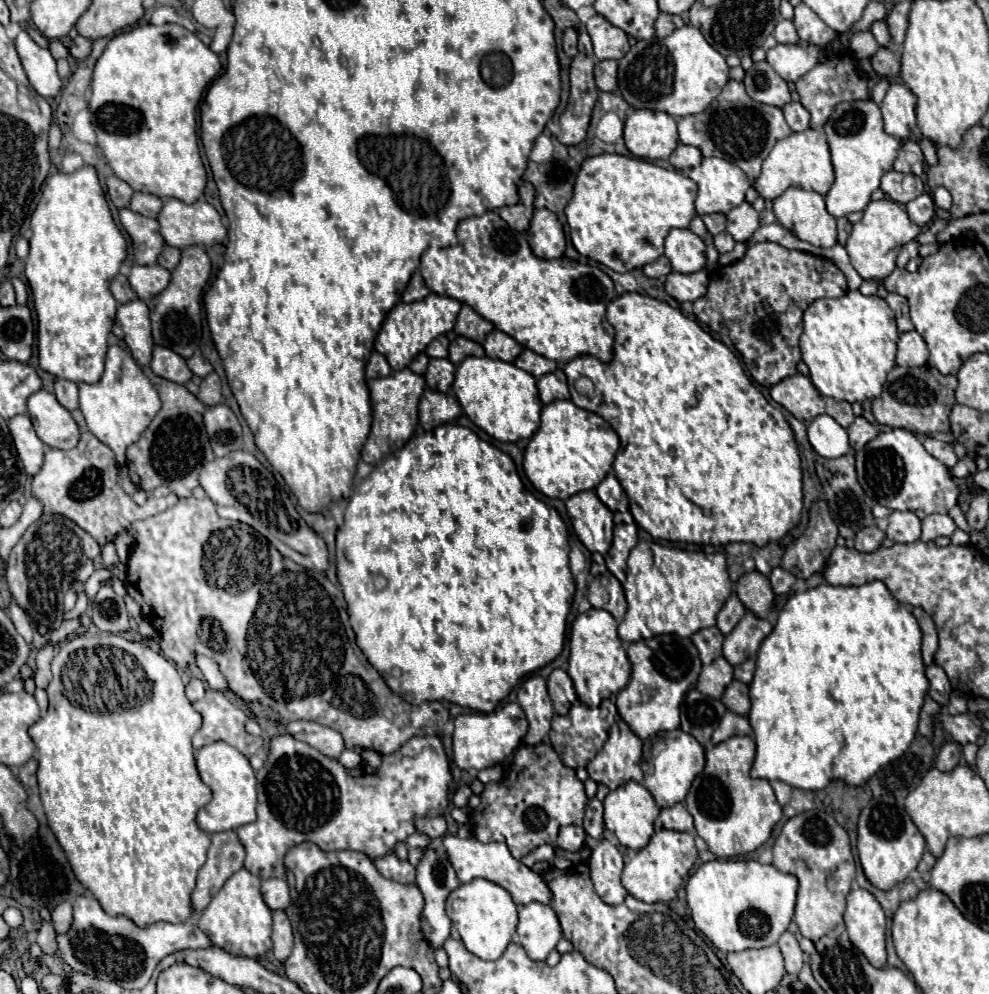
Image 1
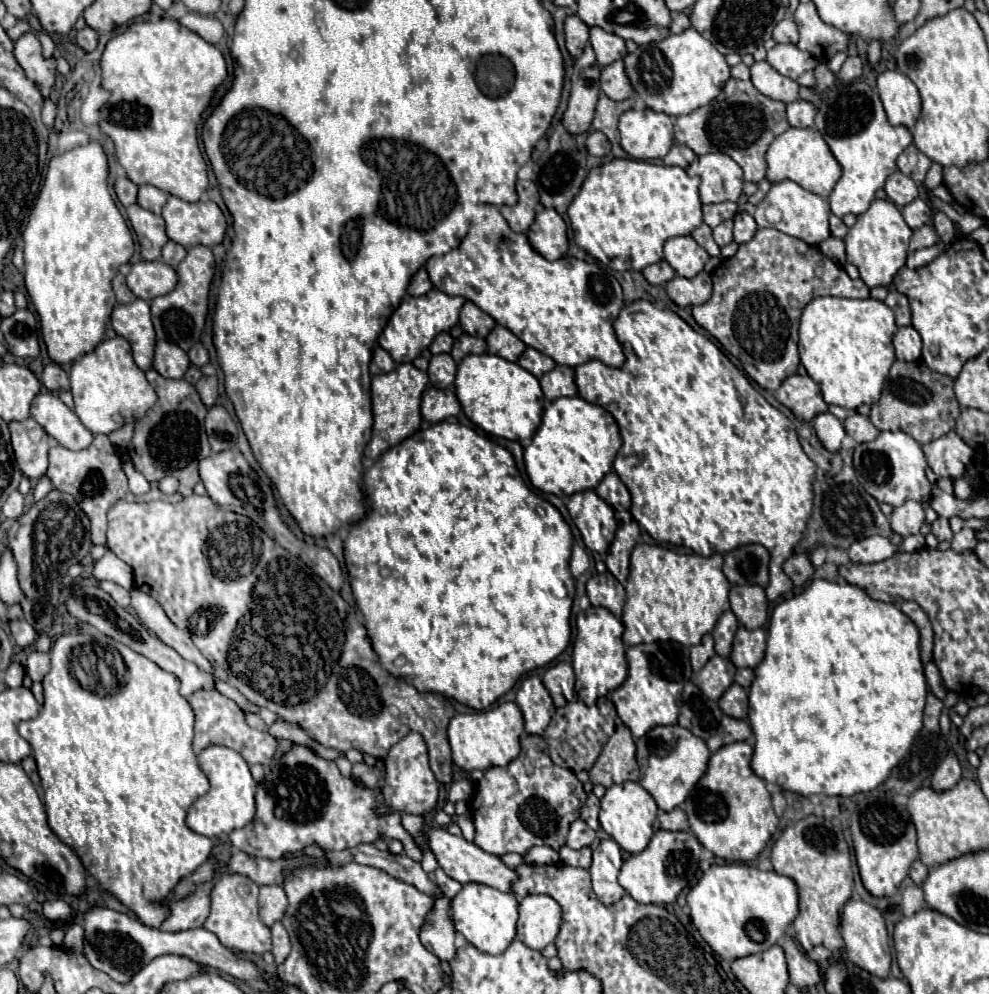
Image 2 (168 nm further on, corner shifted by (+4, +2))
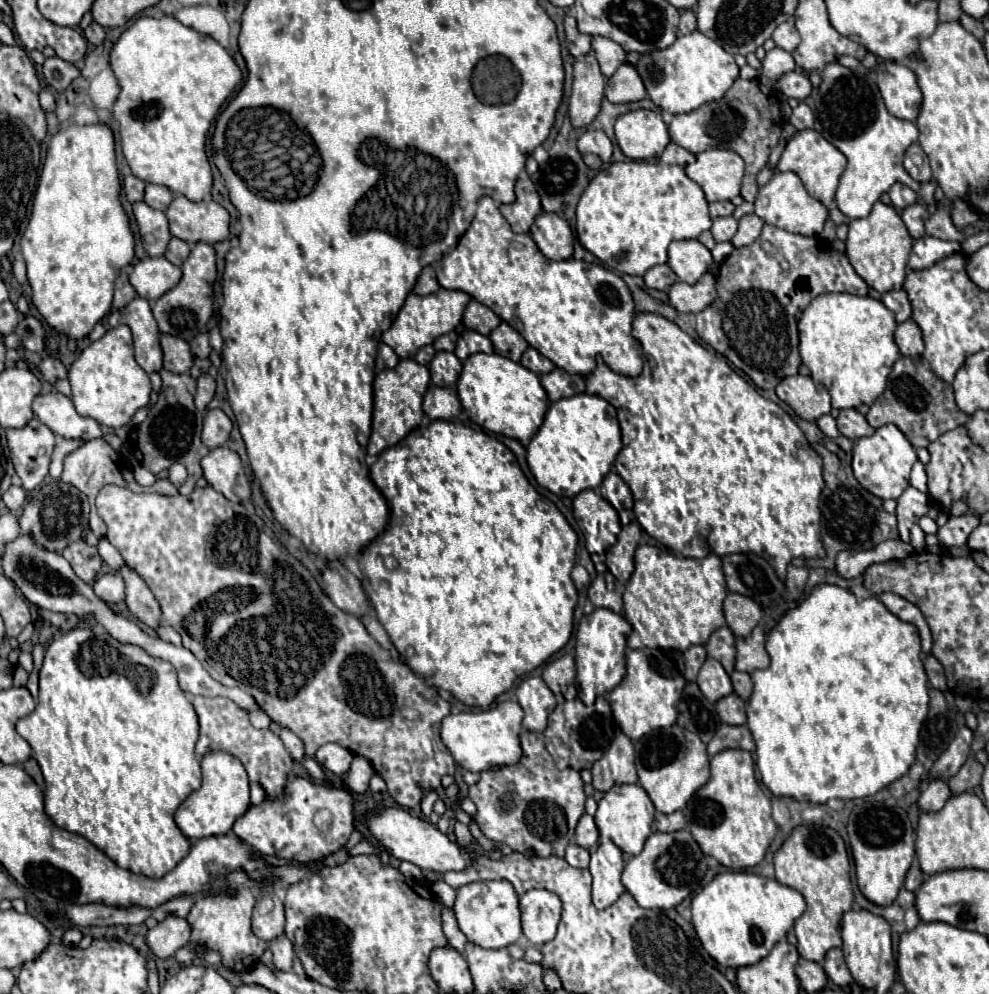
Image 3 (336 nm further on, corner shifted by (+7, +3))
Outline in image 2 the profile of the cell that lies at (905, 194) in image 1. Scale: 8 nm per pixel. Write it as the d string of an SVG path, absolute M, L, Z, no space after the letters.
M896 171L892 173L886 183L884 183L884 191L888 195L888 199L898 205L898 207L904 207L908 205L910 201L914 201L918 197L918 185L904 173Z

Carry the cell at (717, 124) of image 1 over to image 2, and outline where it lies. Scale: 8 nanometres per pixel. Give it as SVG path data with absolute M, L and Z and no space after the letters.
M728 79L722 87L720 95L710 101L704 107L698 107L696 111L688 115L676 117L674 123L674 139L680 145L690 147L696 155L706 153L724 153L732 157L744 171L746 181L760 183L766 175L766 161L764 153L768 145L788 129L786 121L786 105L780 101L772 101L764 95L760 95L750 81L738 81Z

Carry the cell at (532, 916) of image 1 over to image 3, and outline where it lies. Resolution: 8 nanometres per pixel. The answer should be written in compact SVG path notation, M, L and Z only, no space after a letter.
M529 890L519 898L523 934L537 946L555 938L561 920L561 900L549 890Z

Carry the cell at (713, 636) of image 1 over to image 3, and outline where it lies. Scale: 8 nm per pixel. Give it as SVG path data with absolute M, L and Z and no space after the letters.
M691 646L689 650L683 652L683 658L685 658L685 680L695 682L697 672L707 658L707 652L705 652L703 646Z

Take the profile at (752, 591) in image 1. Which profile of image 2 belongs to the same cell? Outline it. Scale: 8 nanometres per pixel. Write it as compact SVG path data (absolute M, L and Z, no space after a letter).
M732 585L730 605L746 629L762 627L768 619L768 599L760 585Z

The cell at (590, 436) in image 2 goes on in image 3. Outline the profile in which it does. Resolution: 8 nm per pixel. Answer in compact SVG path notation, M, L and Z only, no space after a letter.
M577 394L549 406L543 426L527 446L527 462L539 486L557 496L573 498L603 482L621 448L617 410L601 396Z

